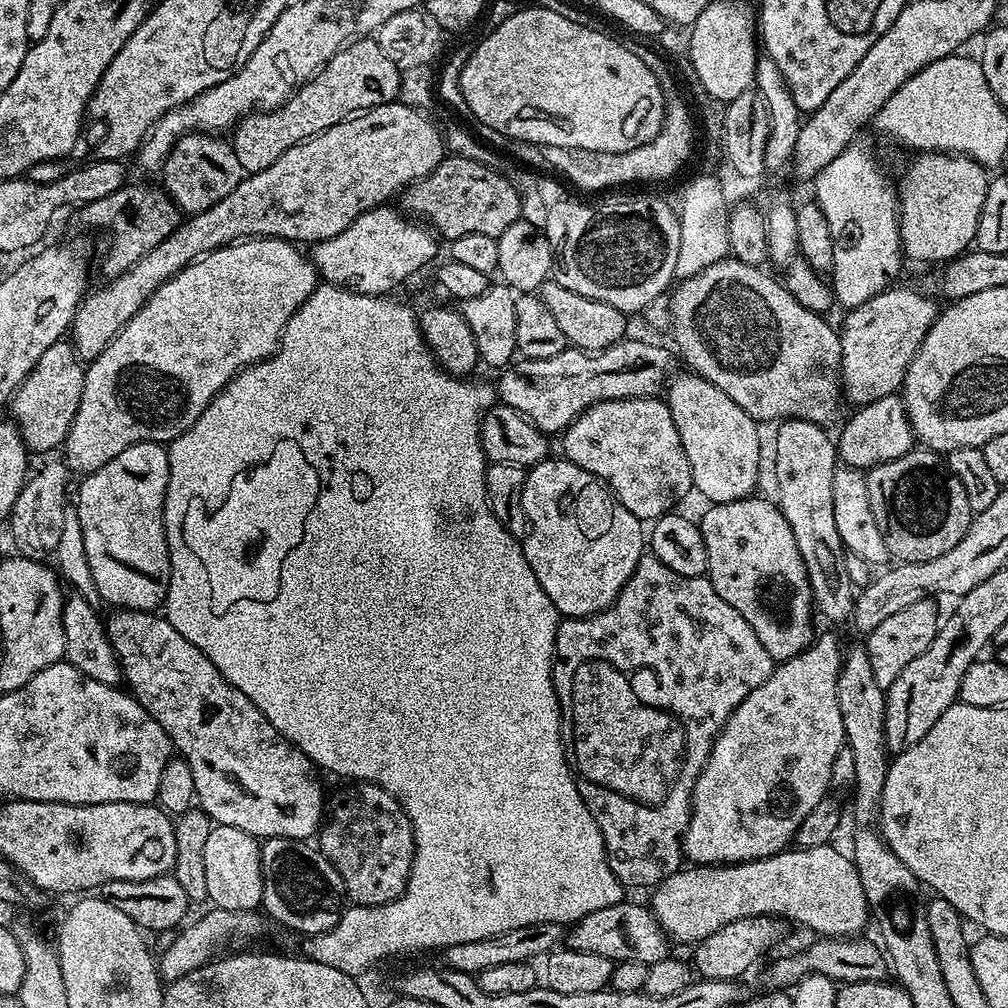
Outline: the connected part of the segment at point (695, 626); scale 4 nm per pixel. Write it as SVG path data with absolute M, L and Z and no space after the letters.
M645 554L640 557L638 566L634 566L634 574L630 574L626 586L622 586L618 598L609 608L604 608L601 612L595 612L593 616L573 616L561 619L556 631L556 655L552 661L552 681L554 682L556 697L560 703L560 715L572 715L574 670L578 670L578 666L582 666L582 662L587 660L605 660L620 669L620 671L629 674L635 674L639 668L645 668L646 671L653 672L656 675L656 684L660 687L659 707L675 716L684 728L684 776L680 778L679 784L676 784L676 789L673 789L672 796L668 798L663 811L650 812L645 808L637 808L635 804L629 804L628 799L622 794L612 794L607 790L580 789L590 814L594 814L594 822L598 822L598 830L602 830L604 849L608 855L608 865L614 874L614 878L618 878L618 882L623 884L625 889L628 890L632 890L632 888L648 888L647 890L652 890L670 874L681 871L682 837L684 831L688 829L688 819L692 813L692 791L696 785L696 780L699 778L704 764L708 761L708 755L712 752L712 744L716 741L717 734L724 728L724 723L730 718L733 710L748 697L750 690L758 690L758 686L762 686L762 682L766 682L770 678L774 661L771 654L766 650L766 646L762 646L762 642L758 642L758 634L754 634L754 630L750 630L750 622L746 622L746 618L742 618L742 614L738 614L738 610L734 610L734 606L730 606L730 602L726 602L719 596L714 590L714 586L708 581L707 575L683 576L682 574L674 574L674 570L670 570L670 566L662 566L662 562L658 562L658 558L651 554Z

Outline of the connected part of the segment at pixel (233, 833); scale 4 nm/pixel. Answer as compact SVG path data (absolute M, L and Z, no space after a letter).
M216 824L209 830L203 861L206 864L208 900L222 910L250 911L261 907L264 879L260 861L261 841L234 826Z

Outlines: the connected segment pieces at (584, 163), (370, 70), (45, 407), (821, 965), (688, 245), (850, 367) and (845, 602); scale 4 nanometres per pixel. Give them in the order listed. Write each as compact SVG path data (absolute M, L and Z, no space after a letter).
M645 51L643 53L643 57L644 57L644 61L646 61L646 63L651 66L653 74L660 77L660 86L661 86L661 88L664 89L664 121L662 122L662 126L660 127L660 133L657 136L655 136L655 138L649 144L643 144L642 146L638 146L634 150L626 150L622 154L606 154L605 152L595 152L594 150L582 150L581 148L567 148L566 146L543 146L542 154L544 154L545 162L548 163L549 166L553 168L553 170L551 169L551 171L553 173L559 174L561 177L563 177L563 179L565 181L567 181L567 183L569 185L571 185L571 187L573 189L575 189L575 187L576 188L585 188L585 190L588 192L600 192L600 193L596 193L596 194L604 194L604 193L607 193L609 190L623 189L623 188L620 188L623 186L623 184L640 184L640 183L656 184L659 182L659 180L668 180L671 178L671 176L678 175L679 172L683 170L684 163L686 163L687 160L691 158L692 147L694 147L696 144L696 130L698 131L697 125L696 124L695 124L695 126L692 125L692 118L693 118L693 122L694 122L693 109L690 107L689 101L686 99L686 96L685 96L686 101L684 101L684 96L682 93L680 93L679 86L676 85L675 82L672 81L671 78L666 76L666 74L664 73L663 58L660 57L659 54L656 52L647 52L647 51Z
M375 39L351 41L332 55L328 65L317 76L296 89L281 108L257 110L241 119L230 136L238 162L242 162L245 173L261 172L278 162L286 150L301 140L309 140L349 116L393 103L400 94L401 73L396 64L386 58Z
M59 342L50 346L48 350L38 359L37 364L30 370L28 376L16 388L10 399L10 407L12 406L11 419L20 430L20 437L24 439L24 447L29 453L48 452L44 454L52 454L52 452L61 447L66 438L66 434L70 430L70 426L74 422L74 414L78 414L78 402L82 398L82 390L84 389L84 369L76 349L71 343Z
M816 938L805 952L797 956L780 956L764 972L764 988L784 990L795 986L804 977L816 973L835 982L855 982L857 980L875 980L881 974L882 948L879 943L871 944L864 938Z
M712 174L696 176L684 188L678 203L680 217L680 249L677 277L687 278L706 270L714 262L725 259L728 250L728 212L724 208L724 188Z
M889 286L874 298L862 302L862 306L851 309L844 320L844 328L840 333L840 378L842 396L852 406L863 406L876 399L899 393L904 383L904 376L917 350L922 346L924 336L930 330L938 315L938 307L932 300L927 300L920 292L912 288L896 288Z
M789 418L779 425L780 428L776 432L776 496L774 495L775 503L778 505L780 513L786 518L786 522L790 522L790 530L794 530L794 542L798 542L798 550L804 559L804 565L808 571L808 582L812 586L812 598L815 607L828 620L844 620L847 621L852 614L852 606L854 603L854 587L851 581L848 580L847 574L844 572L844 557L846 549L842 538L838 538L838 525L834 523L834 474L838 467L838 444L835 439L832 440L827 436L825 429L821 425L810 422L809 420L798 420Z

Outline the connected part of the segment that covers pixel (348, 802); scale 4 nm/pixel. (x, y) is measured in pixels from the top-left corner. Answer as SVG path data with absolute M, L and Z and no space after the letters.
M352 782L347 786L349 788L340 788L333 796L331 793L327 797L326 811L318 829L318 847L324 857L338 870L344 883L345 897L353 905L371 906L396 900L408 884L414 862L416 847L412 837L410 818L402 810L400 803L377 784Z

